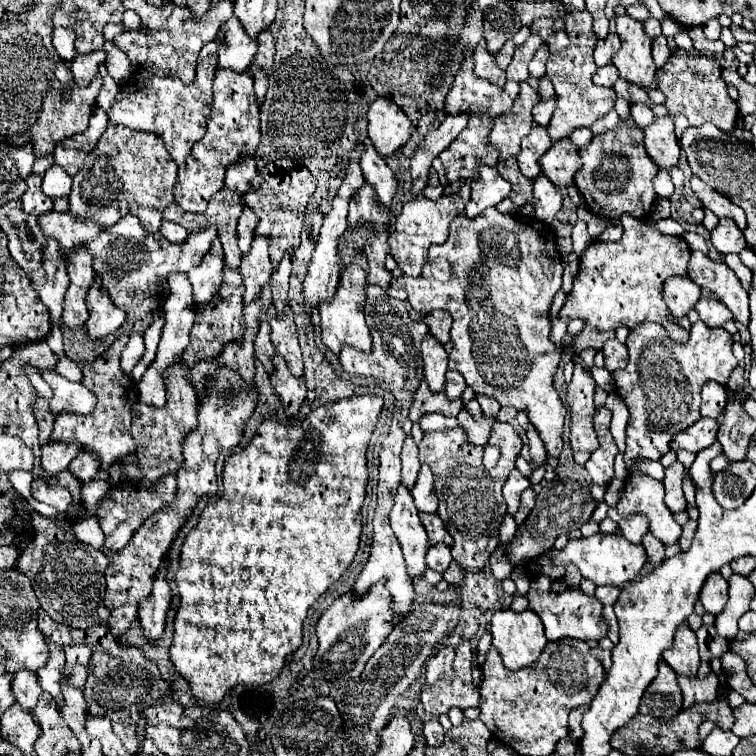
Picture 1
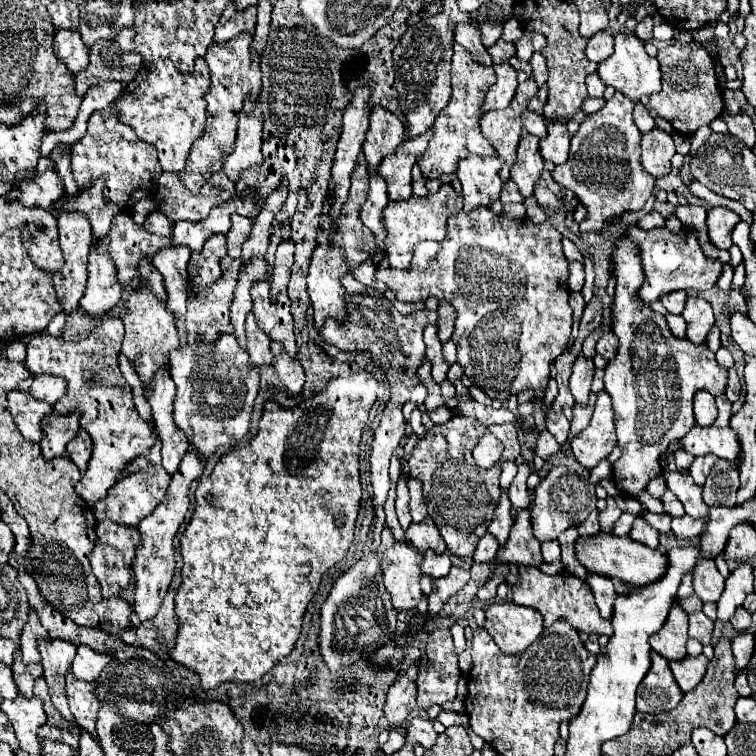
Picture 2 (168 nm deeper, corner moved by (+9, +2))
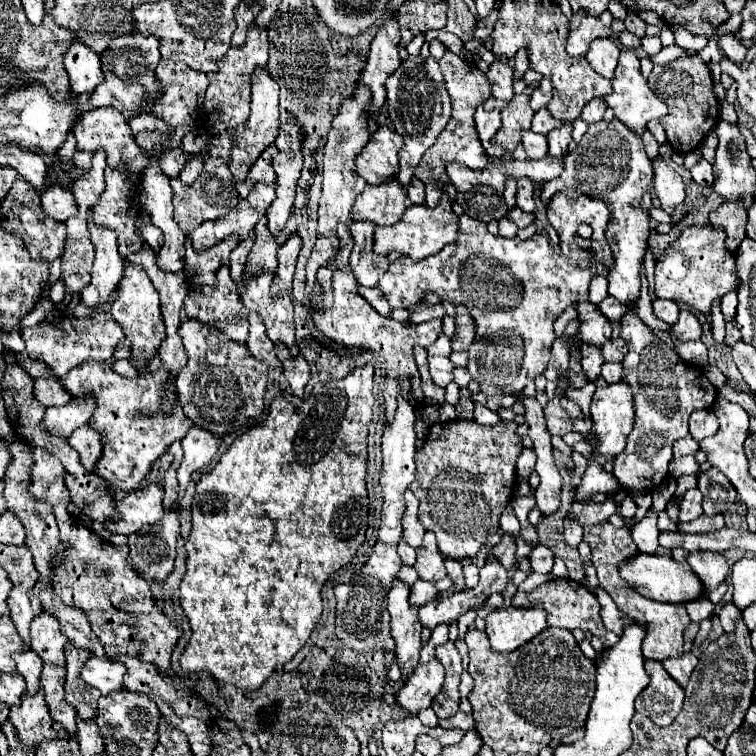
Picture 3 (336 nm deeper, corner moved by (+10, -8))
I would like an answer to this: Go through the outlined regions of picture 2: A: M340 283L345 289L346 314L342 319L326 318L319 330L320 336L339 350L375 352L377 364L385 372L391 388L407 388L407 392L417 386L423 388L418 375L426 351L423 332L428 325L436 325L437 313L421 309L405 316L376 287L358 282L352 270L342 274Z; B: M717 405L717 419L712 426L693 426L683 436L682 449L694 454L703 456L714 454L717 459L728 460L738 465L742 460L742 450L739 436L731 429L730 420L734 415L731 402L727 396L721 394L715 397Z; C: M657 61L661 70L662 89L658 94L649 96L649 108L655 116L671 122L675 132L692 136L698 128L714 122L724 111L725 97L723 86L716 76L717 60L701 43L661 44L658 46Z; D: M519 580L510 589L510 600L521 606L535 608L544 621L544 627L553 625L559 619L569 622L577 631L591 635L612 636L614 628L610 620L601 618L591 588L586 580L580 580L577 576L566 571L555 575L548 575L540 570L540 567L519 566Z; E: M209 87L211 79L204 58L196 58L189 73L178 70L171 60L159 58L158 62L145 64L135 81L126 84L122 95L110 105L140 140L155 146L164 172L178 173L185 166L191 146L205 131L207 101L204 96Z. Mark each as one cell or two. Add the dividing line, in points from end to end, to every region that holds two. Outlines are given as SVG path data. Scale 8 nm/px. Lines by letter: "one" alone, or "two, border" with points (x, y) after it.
A: one
B: one
C: one
D: one
E: one

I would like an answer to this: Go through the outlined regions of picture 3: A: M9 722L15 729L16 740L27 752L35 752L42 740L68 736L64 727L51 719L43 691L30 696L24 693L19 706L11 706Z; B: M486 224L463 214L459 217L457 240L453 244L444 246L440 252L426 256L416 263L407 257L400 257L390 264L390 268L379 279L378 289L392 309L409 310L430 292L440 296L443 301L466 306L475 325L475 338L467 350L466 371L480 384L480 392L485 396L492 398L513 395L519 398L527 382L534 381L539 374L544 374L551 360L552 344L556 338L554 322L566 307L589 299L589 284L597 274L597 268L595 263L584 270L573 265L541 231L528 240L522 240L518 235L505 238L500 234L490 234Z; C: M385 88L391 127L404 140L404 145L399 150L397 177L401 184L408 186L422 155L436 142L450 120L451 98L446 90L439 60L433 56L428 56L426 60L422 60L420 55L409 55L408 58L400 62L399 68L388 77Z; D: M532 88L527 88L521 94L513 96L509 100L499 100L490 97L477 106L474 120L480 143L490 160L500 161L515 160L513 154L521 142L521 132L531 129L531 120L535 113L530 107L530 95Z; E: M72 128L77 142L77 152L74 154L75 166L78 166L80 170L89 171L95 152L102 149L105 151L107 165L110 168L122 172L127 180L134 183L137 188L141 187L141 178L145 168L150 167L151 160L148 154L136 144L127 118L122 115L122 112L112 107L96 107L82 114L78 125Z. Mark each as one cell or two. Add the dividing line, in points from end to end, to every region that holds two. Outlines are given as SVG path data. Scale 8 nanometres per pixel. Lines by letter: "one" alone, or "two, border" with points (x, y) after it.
A: one
B: one
C: one
D: two, border (509, 101), (500, 113), (501, 126), (489, 140), (502, 149), (499, 158)
E: one

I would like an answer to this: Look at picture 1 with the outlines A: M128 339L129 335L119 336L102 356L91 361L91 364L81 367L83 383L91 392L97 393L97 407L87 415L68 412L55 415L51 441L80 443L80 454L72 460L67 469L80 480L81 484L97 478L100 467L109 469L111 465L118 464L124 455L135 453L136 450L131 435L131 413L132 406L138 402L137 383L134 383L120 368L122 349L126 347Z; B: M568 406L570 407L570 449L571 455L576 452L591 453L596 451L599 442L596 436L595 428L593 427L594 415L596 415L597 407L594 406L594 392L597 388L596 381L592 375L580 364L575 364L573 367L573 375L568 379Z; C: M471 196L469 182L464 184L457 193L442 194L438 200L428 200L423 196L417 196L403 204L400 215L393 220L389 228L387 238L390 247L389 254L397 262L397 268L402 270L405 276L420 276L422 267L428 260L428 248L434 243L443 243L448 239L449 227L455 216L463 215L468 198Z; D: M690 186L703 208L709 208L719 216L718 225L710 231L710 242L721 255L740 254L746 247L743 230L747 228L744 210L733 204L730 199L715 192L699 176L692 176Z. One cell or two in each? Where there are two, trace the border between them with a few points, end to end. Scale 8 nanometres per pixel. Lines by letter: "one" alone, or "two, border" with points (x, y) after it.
A: two, border (81, 451), (83, 450), (95, 455), (100, 460), (100, 466)
B: one
C: one
D: two, border (719, 218), (723, 216), (729, 217), (742, 231)

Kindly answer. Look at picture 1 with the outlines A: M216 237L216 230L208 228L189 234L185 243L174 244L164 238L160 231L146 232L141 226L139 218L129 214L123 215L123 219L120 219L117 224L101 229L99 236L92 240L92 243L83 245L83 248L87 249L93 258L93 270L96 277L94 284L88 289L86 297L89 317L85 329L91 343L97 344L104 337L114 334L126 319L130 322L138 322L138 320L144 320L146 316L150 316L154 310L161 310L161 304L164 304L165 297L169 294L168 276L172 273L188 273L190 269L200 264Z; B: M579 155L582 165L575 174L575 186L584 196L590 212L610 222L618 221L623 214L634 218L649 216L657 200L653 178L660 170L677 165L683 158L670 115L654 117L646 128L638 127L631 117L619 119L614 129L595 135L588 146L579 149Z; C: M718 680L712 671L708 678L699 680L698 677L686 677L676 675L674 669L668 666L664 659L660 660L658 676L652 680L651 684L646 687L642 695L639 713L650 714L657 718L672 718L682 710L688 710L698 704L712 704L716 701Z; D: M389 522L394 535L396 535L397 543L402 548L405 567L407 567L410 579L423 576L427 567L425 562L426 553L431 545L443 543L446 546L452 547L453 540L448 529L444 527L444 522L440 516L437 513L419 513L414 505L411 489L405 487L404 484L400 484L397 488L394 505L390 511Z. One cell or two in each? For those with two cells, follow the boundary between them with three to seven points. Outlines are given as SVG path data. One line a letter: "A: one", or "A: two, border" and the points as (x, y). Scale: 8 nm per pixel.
A: two, border (96, 277), (107, 296), (127, 318)
B: two, border (643, 128), (645, 151), (660, 169)
C: two, border (678, 675), (676, 681), (682, 696), (682, 709)
D: two, border (419, 513), (420, 522), (431, 544)

